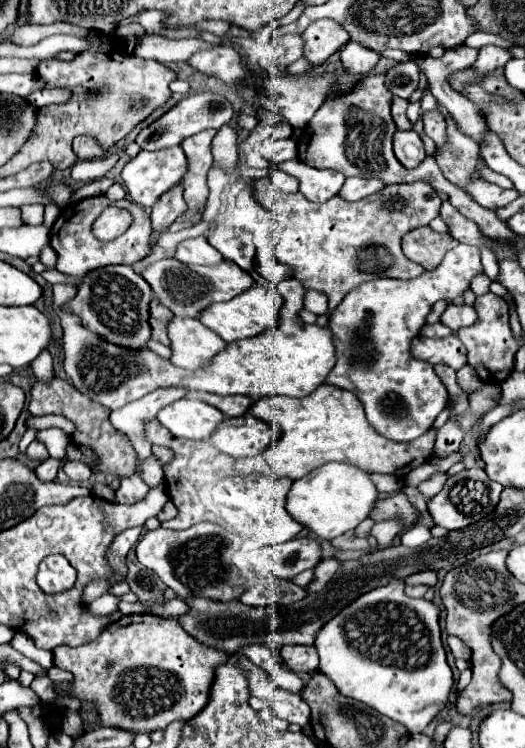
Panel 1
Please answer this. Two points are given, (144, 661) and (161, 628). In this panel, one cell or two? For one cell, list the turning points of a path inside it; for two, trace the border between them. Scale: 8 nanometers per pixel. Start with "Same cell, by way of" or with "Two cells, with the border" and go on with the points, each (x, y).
Same cell, by way of (157, 648)

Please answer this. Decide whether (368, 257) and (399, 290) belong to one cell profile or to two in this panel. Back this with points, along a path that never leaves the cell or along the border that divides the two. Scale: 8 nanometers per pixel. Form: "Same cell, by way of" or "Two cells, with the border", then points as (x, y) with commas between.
Two cells, with the border (329, 311), (335, 310), (351, 288), (359, 287), (362, 283), (369, 280), (392, 278), (409, 281), (410, 279), (420, 278), (425, 271)

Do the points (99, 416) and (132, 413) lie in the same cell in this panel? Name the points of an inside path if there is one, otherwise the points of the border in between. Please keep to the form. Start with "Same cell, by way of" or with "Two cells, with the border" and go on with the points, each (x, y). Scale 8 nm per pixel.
Two cells, with the border (111, 411), (110, 421), (112, 425), (125, 436), (128, 436), (138, 457), (142, 460), (152, 456)

